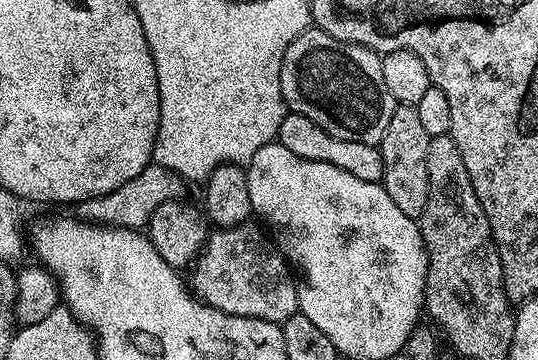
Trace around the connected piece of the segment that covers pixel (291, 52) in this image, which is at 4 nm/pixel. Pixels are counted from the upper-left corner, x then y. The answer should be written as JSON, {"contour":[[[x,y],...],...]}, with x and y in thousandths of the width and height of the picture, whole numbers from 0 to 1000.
{"contour":[[[584,72],[559,92],[530,139],[530,161],[522,172],[522,261],[535,303],[597,350],[619,383],[649,383],[649,394],[678,394],[704,403],[712,392],[716,350],[723,350],[723,328],[730,328],[736,300],[730,261],[716,242],[716,214],[708,208],[706,147],[675,133],[669,122],[643,122]]]}

